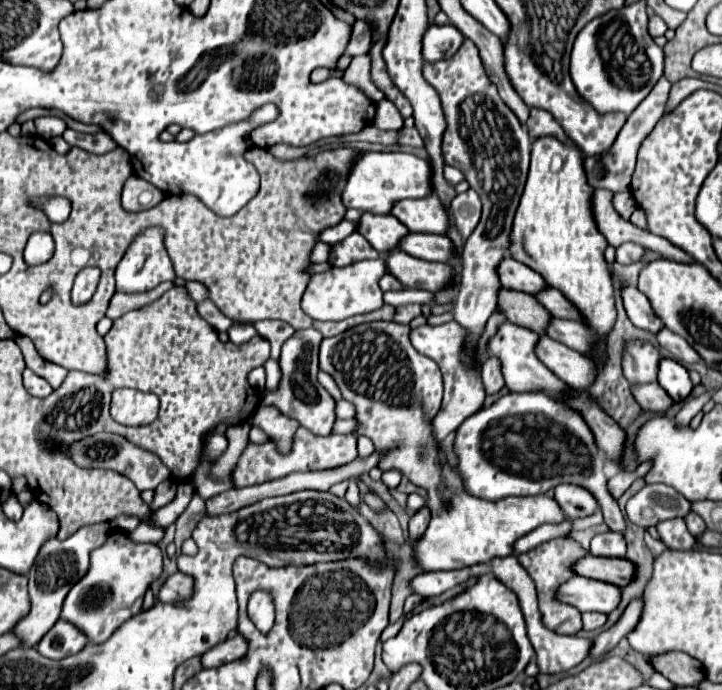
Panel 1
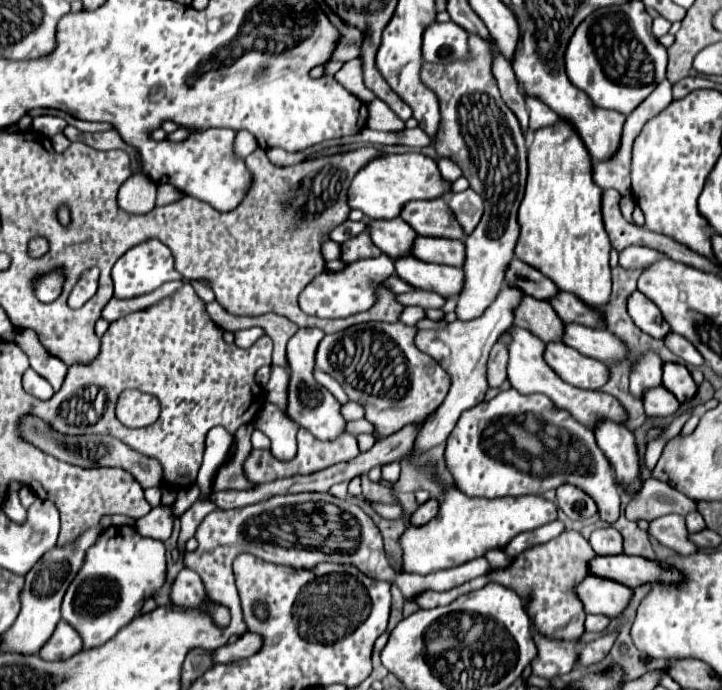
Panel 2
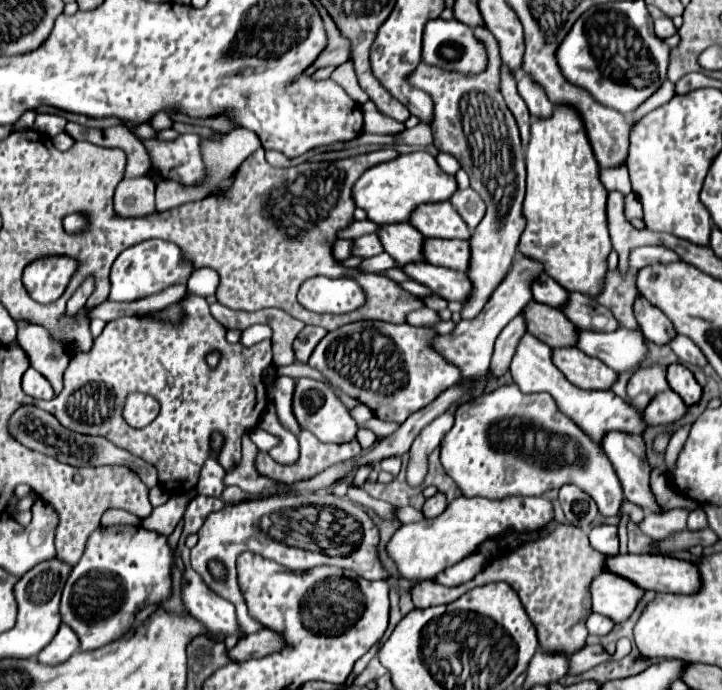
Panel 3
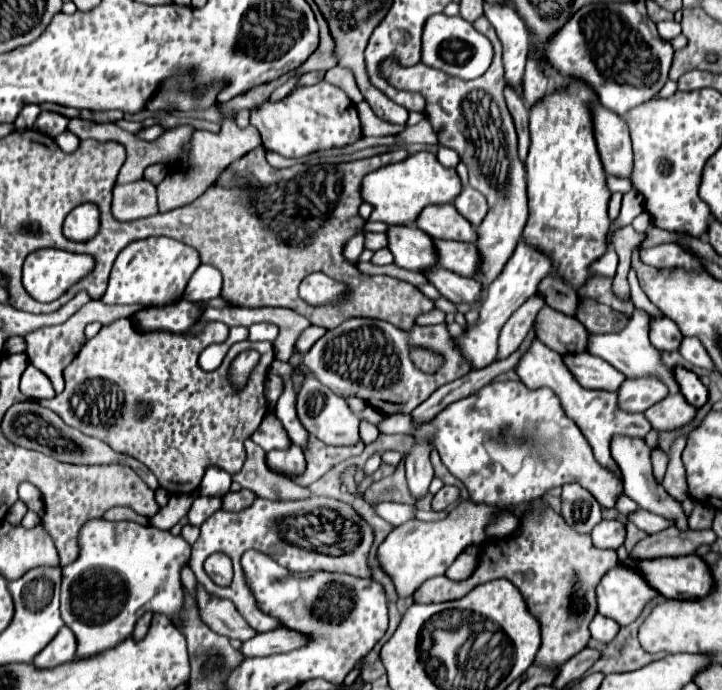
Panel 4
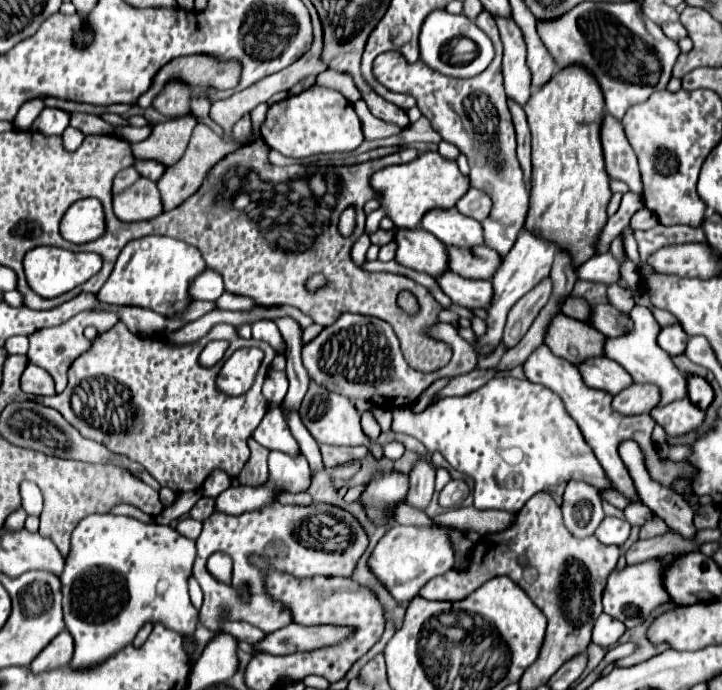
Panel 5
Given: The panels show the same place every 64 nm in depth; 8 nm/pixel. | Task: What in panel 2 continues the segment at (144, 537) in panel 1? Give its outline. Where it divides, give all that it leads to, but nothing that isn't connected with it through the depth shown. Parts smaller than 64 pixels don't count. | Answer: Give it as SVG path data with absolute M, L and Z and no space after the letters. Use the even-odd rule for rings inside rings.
M156 506L144 518L138 520L138 532L156 540L168 540L172 534L174 520L176 516L172 512L172 506Z

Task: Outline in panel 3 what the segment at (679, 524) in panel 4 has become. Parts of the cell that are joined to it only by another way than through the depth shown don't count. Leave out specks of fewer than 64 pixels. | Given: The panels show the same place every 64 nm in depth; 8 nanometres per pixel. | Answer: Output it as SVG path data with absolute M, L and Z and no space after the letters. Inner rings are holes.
M608 432L602 440L602 448L604 448L604 454L610 458L620 482L622 482L622 490L624 490L624 498L638 504L642 510L646 512L654 512L654 514L662 514L666 512L654 492L650 490L650 464L648 464L648 458L646 458L646 442L642 436L636 436L636 434L624 434L624 432Z

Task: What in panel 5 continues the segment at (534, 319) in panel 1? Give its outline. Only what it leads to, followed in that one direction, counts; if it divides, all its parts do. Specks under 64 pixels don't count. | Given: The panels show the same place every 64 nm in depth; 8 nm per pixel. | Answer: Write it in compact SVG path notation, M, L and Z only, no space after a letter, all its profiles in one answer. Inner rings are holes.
M558 314L546 332L544 344L570 364L582 364L588 358L604 356L606 336L586 322L578 322L566 314Z

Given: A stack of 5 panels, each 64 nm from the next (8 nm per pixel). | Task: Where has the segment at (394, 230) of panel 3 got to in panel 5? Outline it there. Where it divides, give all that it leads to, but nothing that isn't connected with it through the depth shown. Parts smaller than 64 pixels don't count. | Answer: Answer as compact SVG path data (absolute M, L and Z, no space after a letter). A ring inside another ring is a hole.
M416 228L416 230L396 230L396 260L402 266L408 266L418 272L426 272L434 278L448 272L448 250L434 238L434 234Z

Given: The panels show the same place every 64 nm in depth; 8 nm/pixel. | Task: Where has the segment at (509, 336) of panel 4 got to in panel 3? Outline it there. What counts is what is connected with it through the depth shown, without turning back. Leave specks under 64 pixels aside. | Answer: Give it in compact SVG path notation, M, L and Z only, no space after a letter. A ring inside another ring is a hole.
M520 312L516 318L512 318L506 328L500 332L498 340L496 340L496 346L494 346L494 356L492 356L492 372L494 376L502 376L510 362L512 362L512 356L514 356L514 350L522 338L522 334L526 334L526 318L524 314Z

